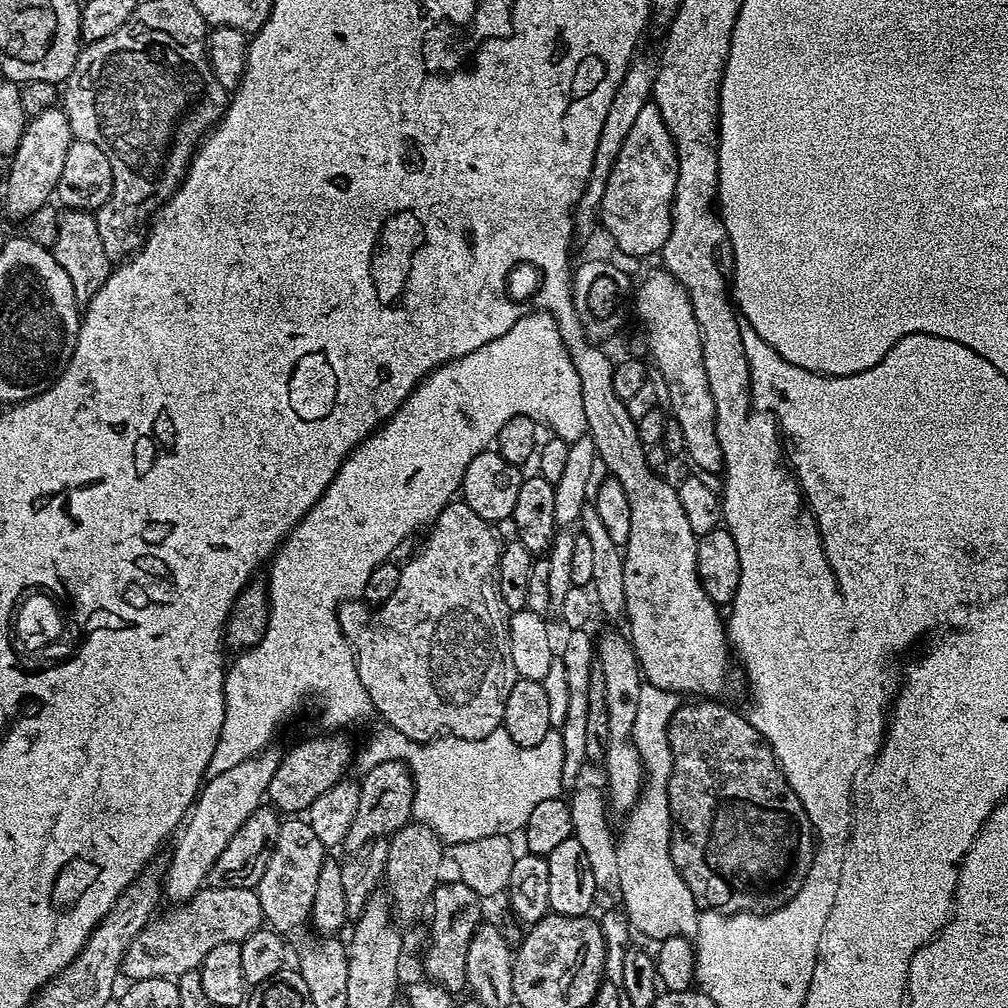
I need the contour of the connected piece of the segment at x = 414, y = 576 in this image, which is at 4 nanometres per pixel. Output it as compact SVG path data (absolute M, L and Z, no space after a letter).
M453 499L436 515L424 549L401 567L398 590L384 604L371 608L363 602L348 602L338 613L373 709L387 727L411 740L427 742L445 734L477 740L504 723L506 700L518 677L510 658L510 613L498 590L502 539L492 528L493 521L478 518L463 499Z

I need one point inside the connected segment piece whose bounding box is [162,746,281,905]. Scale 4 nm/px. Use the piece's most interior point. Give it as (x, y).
(225, 801)

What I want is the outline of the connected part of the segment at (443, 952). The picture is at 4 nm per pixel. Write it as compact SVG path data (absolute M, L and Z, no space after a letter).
M459 880L443 881L436 885L430 901L432 922L430 924L430 942L424 954L424 968L433 983L440 984L448 992L458 994L467 987L465 982L466 955L470 938L477 925L482 922L482 898Z

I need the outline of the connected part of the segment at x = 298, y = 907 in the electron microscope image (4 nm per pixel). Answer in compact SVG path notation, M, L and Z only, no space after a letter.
M296 816L285 819L279 828L278 839L274 850L267 860L266 870L263 871L256 891L259 894L259 905L262 906L265 923L276 933L288 934L291 928L305 928L309 925L315 895L315 885L318 882L318 873L324 865L326 849L318 839L318 834L308 824L307 819Z

